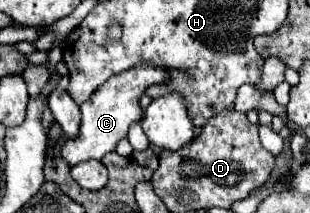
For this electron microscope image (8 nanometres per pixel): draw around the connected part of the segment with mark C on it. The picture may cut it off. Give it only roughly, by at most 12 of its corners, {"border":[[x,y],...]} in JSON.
{"border":[[139,65],[105,81],[81,105],[77,137],[61,157],[69,165],[115,151],[139,97],[163,81],[163,69]]}

